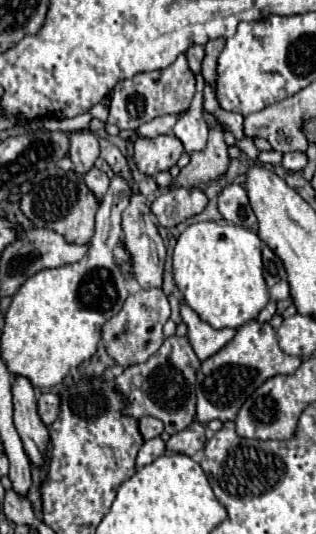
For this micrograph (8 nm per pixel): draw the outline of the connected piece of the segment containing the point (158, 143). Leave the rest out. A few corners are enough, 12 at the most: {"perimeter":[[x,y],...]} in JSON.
{"perimeter":[[157,136],[135,142],[133,160],[143,174],[173,168],[181,140]]}

